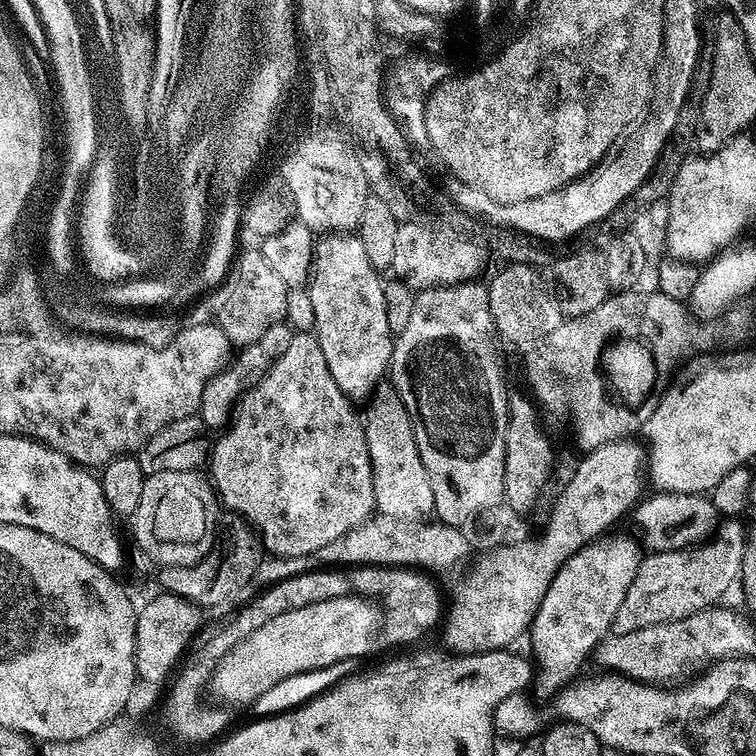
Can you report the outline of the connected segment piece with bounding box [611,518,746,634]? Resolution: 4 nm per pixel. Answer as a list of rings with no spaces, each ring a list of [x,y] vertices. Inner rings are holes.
[[[736,518],[725,519],[717,527],[711,539],[699,546],[645,555],[630,588],[626,590],[626,596],[618,612],[613,616],[611,631],[618,634],[630,634],[630,630],[642,630],[642,626],[654,626],[658,622],[686,618],[690,614],[701,612],[704,608],[719,605],[723,601],[720,599],[728,592],[728,583],[739,577],[744,565],[746,528],[745,525],[740,525],[740,522]]]

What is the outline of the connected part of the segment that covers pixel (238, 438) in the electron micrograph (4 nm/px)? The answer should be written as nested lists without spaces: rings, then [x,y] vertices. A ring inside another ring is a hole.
[[[311,331],[299,332],[293,335],[290,346],[284,352],[279,353],[271,361],[268,374],[259,387],[251,388],[246,392],[235,411],[230,427],[223,433],[220,441],[215,441],[210,452],[210,479],[215,487],[218,499],[225,509],[228,508],[237,517],[243,518],[251,524],[262,539],[265,549],[273,556],[298,558],[299,556],[315,557],[322,546],[332,542],[334,538],[340,538],[346,530],[358,526],[362,521],[373,515],[376,499],[374,498],[374,478],[370,466],[370,454],[364,437],[364,425],[362,416],[355,412],[353,401],[348,399],[342,390],[338,390],[338,382],[334,382],[334,374],[330,374],[330,366],[326,366],[326,354],[322,354],[322,346],[317,342]]]

